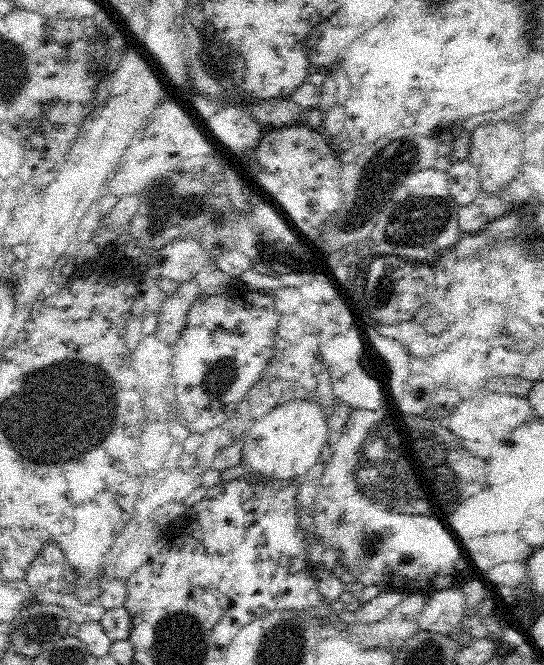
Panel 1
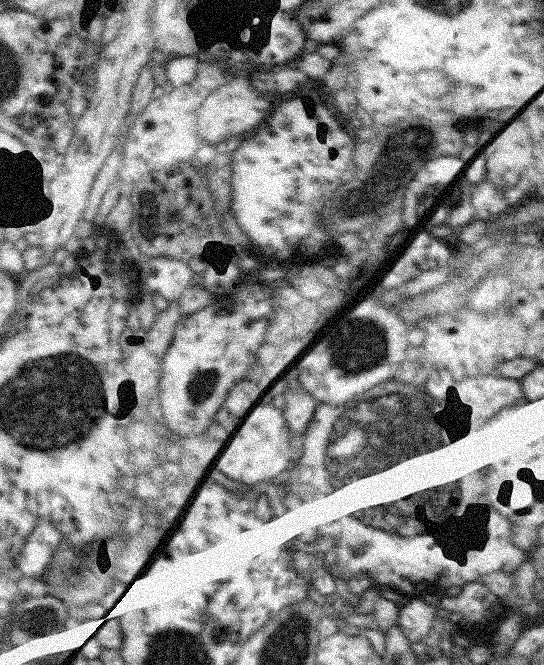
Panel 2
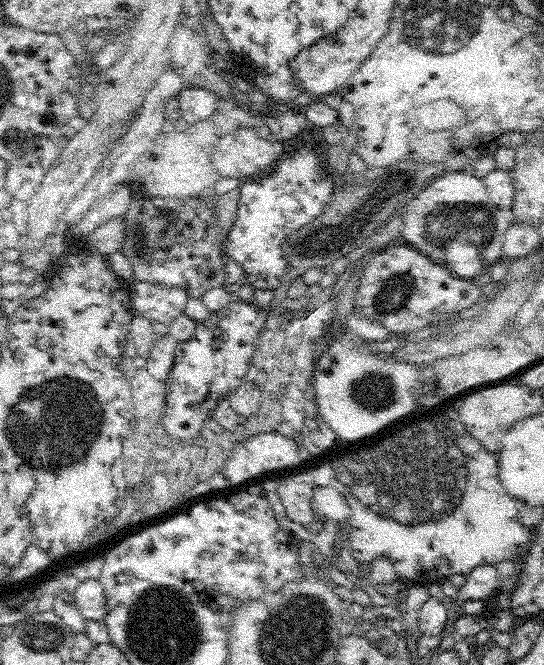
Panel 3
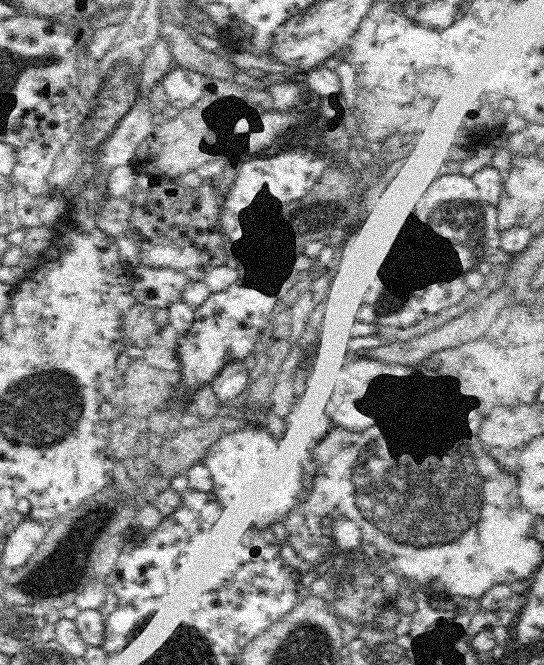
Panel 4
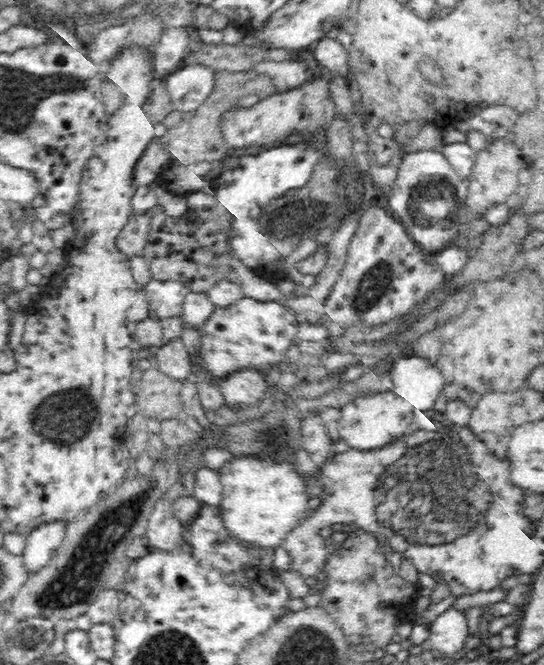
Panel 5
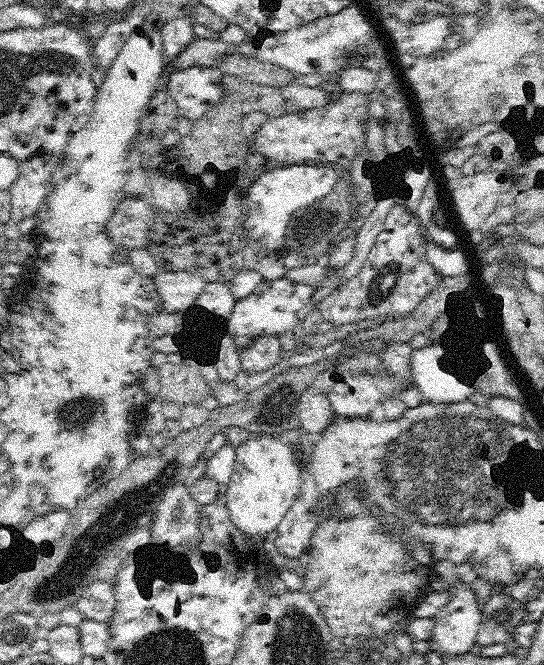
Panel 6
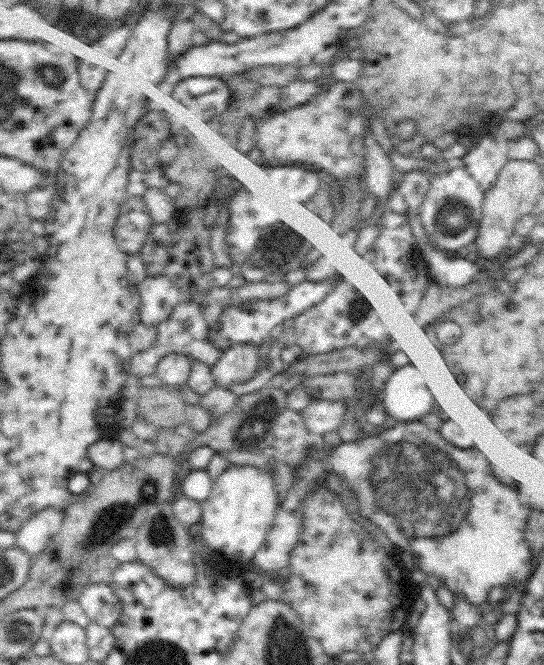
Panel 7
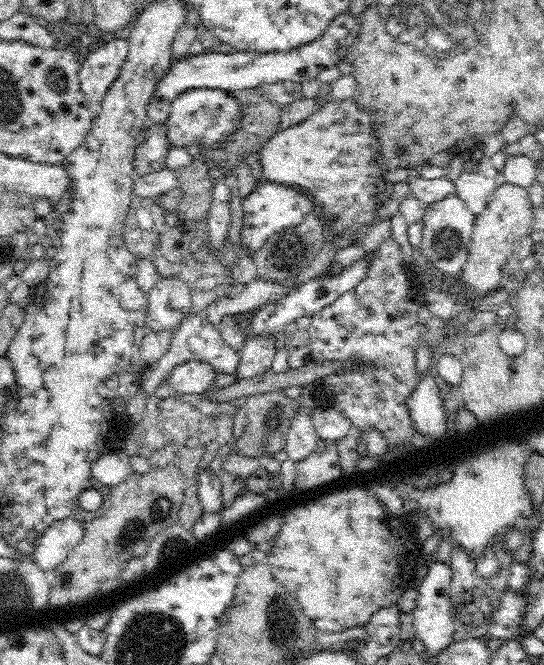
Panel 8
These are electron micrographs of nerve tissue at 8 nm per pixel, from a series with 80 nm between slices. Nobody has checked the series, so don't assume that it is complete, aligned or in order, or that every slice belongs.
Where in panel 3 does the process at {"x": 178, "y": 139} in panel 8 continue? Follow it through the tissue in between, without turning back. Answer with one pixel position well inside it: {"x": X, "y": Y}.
{"x": 197, "y": 104}

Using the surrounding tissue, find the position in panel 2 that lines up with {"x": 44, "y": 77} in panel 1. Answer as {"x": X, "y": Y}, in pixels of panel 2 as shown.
{"x": 32, "y": 75}

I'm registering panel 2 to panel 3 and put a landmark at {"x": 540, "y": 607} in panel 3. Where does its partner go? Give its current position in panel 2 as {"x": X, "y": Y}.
{"x": 539, "y": 626}

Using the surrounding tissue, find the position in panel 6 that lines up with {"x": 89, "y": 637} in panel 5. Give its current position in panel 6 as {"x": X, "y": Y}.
{"x": 75, "y": 633}

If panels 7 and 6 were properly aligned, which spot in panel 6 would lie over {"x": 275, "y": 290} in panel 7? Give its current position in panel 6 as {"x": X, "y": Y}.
{"x": 303, "y": 273}

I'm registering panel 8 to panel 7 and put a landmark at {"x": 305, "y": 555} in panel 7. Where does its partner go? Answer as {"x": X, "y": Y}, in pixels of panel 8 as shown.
{"x": 301, "y": 524}

